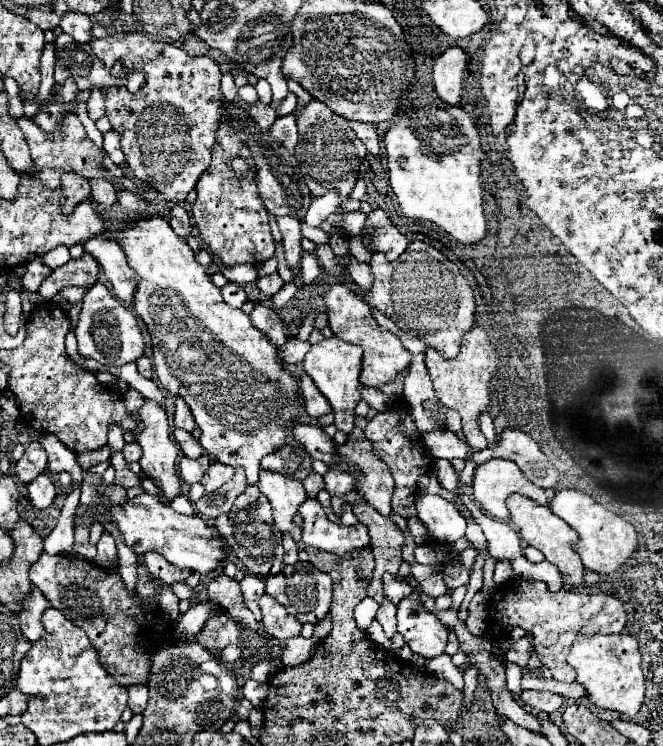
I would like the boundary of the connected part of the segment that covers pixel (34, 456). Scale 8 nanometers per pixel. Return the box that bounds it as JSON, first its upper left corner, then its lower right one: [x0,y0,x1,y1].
[15,450,47,484]

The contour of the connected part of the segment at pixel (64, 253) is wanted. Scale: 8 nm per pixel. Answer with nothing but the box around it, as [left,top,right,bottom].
[41,246,70,269]

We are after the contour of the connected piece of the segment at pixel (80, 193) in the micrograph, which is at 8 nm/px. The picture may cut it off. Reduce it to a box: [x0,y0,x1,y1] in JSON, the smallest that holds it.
[59,172,91,214]

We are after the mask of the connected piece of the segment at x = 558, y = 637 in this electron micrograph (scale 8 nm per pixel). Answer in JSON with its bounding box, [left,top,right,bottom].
[489,580,627,682]

